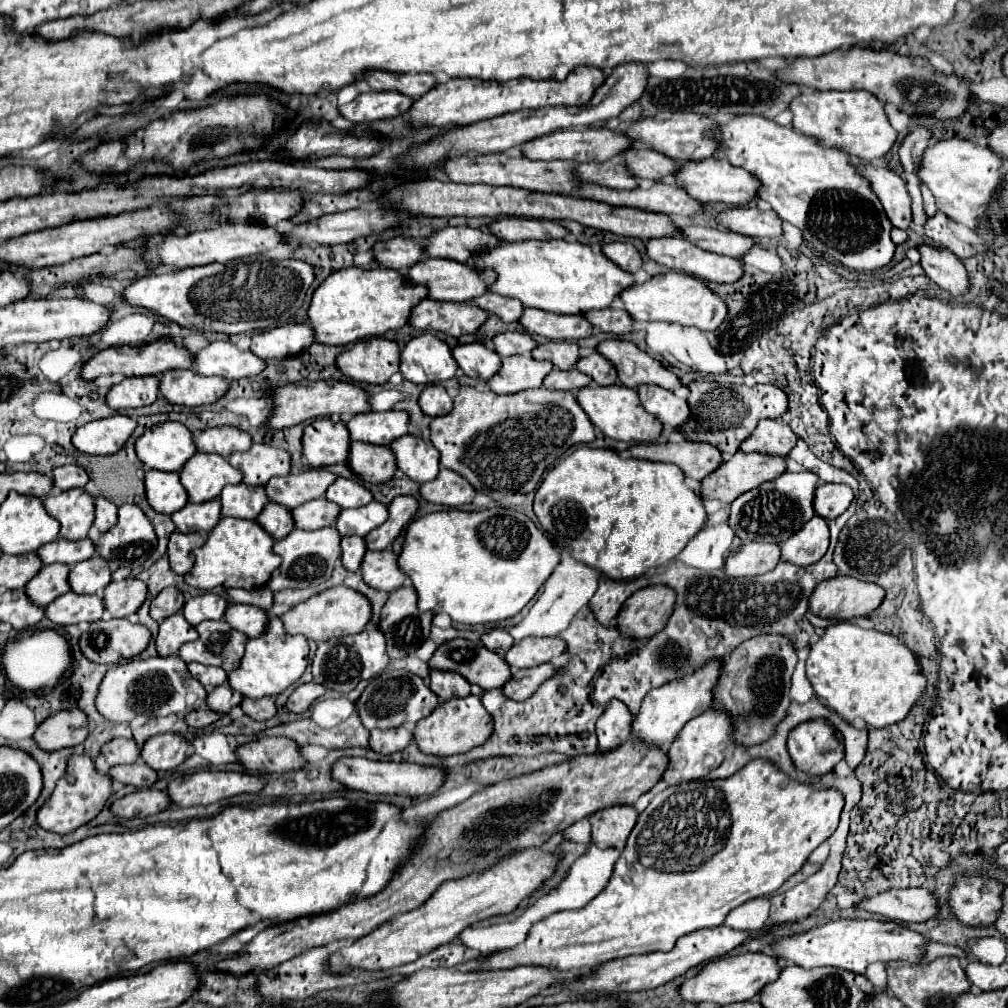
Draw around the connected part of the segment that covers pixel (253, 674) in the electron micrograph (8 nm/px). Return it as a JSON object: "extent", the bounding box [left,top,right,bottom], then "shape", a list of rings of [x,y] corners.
{"extent":[229,618,309,698],"shape":[[[273,618],[263,636],[247,642],[241,666],[229,674],[229,684],[245,698],[277,696],[293,682],[297,682],[307,666],[309,666],[309,640],[301,634],[295,636],[285,634],[281,620]]]}

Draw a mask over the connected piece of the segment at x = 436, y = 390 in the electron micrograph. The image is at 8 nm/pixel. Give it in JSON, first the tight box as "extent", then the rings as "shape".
{"extent":[419,386,453,418],"shape":[[[427,386],[419,396],[419,406],[427,416],[437,418],[453,410],[453,400],[443,386]]]}

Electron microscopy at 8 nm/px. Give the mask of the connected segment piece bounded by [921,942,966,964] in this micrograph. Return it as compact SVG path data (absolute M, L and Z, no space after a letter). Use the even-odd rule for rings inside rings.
M929 942L925 950L927 950L927 954L925 954L925 958L923 958L921 964L927 964L932 960L934 960L935 958L941 956L953 956L959 959L966 958L965 951L957 946L944 945L936 942Z

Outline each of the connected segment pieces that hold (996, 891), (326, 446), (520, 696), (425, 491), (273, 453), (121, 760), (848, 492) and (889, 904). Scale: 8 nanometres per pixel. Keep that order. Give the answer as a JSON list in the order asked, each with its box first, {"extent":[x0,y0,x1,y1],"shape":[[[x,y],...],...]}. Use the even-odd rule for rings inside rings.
[{"extent":[951,878,1001,926],"shape":[[[963,878],[951,890],[951,908],[967,926],[989,926],[1001,910],[1001,892],[995,880]]]},{"extent":[303,418,351,468],"shape":[[[317,418],[303,432],[303,456],[315,468],[347,460],[351,436],[343,420]]]},{"extent":[503,664,559,700],"shape":[[[541,664],[537,668],[525,668],[525,670],[515,670],[511,682],[503,686],[503,692],[511,700],[525,700],[535,694],[535,690],[551,676],[559,672],[559,666],[555,664]]]},{"extent":[421,468,475,508],"shape":[[[441,468],[435,480],[421,486],[421,496],[433,504],[459,508],[471,502],[471,498],[475,496],[475,488],[465,478],[461,478],[461,474]]]},{"extent":[229,444,291,486],"shape":[[[253,444],[247,452],[231,454],[229,464],[243,472],[245,484],[263,486],[271,478],[287,476],[291,472],[291,454],[283,448]]]},{"extent":[103,738,141,766],"shape":[[[115,738],[111,742],[107,742],[103,746],[103,754],[107,758],[107,762],[111,766],[117,766],[117,764],[133,764],[139,760],[141,756],[141,748],[137,746],[137,742],[131,738]]]},{"extent":[815,484,853,520],"shape":[[[821,484],[815,490],[815,512],[827,520],[833,520],[849,508],[853,498],[853,490],[847,484]]]},{"extent":[859,888,939,922],"shape":[[[905,888],[905,890],[887,890],[873,898],[865,898],[859,904],[859,908],[883,914],[891,920],[927,922],[937,918],[939,900],[927,888]]]}]

